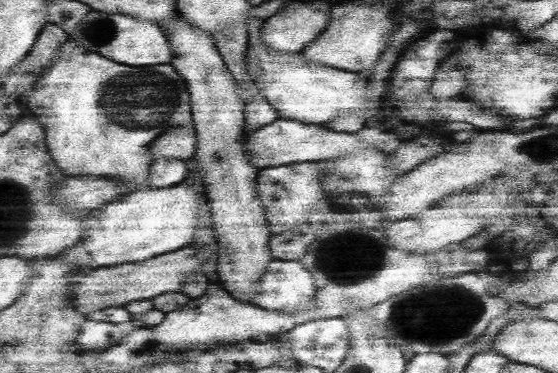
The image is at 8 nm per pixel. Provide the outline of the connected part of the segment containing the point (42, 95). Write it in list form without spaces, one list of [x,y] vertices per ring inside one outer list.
[[[72,40],[60,45],[34,82],[34,90],[28,100],[33,113],[29,115],[37,115],[36,118],[45,127],[46,149],[61,173],[71,177],[102,177],[105,181],[114,181],[120,185],[125,194],[147,189],[151,165],[156,160],[149,148],[151,143],[163,137],[164,132],[172,126],[193,123],[187,81],[171,63],[137,69],[127,64],[119,65],[101,57],[99,53],[87,51]]]

